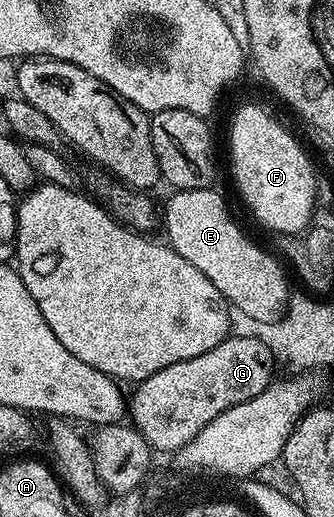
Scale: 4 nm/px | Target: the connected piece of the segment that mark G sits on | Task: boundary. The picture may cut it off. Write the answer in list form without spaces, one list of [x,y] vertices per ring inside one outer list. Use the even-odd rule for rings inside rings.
[[[232,335],[214,345],[210,353],[166,365],[166,369],[149,379],[139,380],[135,384],[136,392],[130,395],[131,426],[157,452],[176,453],[224,410],[250,401],[271,385],[274,380],[272,365],[272,353],[262,341]]]

